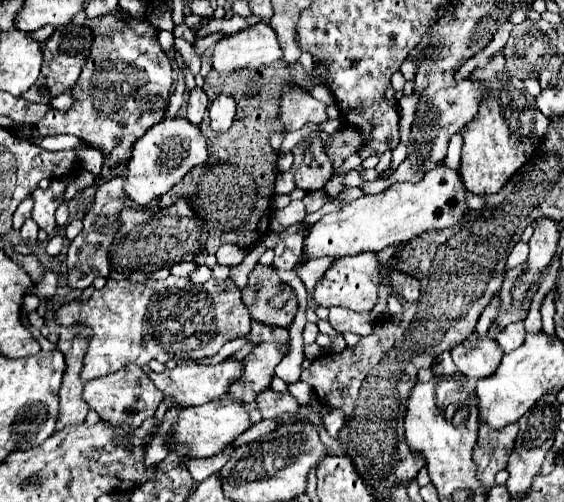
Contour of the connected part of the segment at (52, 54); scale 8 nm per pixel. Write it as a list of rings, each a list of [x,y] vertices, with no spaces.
[[[62,26],[56,28],[54,34],[44,42],[44,70],[40,74],[40,78],[36,80],[36,86],[32,86],[32,90],[28,90],[24,94],[26,100],[30,102],[40,102],[40,104],[50,104],[50,100],[66,90],[70,90],[78,76],[80,76],[80,68],[86,62],[86,56],[90,52],[90,44],[92,44],[92,30],[88,26]]]

